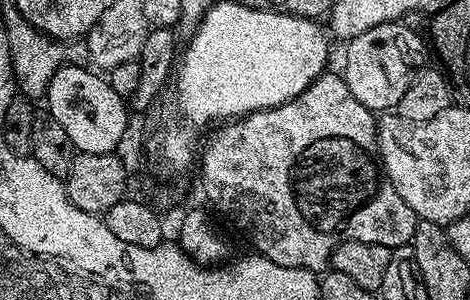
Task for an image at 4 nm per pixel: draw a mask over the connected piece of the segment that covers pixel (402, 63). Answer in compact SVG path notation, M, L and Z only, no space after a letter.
M396 21L373 25L373 29L353 37L346 44L347 56L344 57L343 68L341 68L343 80L349 85L349 93L353 93L353 97L357 97L357 101L361 101L361 105L365 105L372 113L387 113L398 108L401 96L405 94L405 89L409 89L409 81L413 81L413 77L424 66L424 40L422 43L418 33L413 28L406 27L405 24L406 22Z

